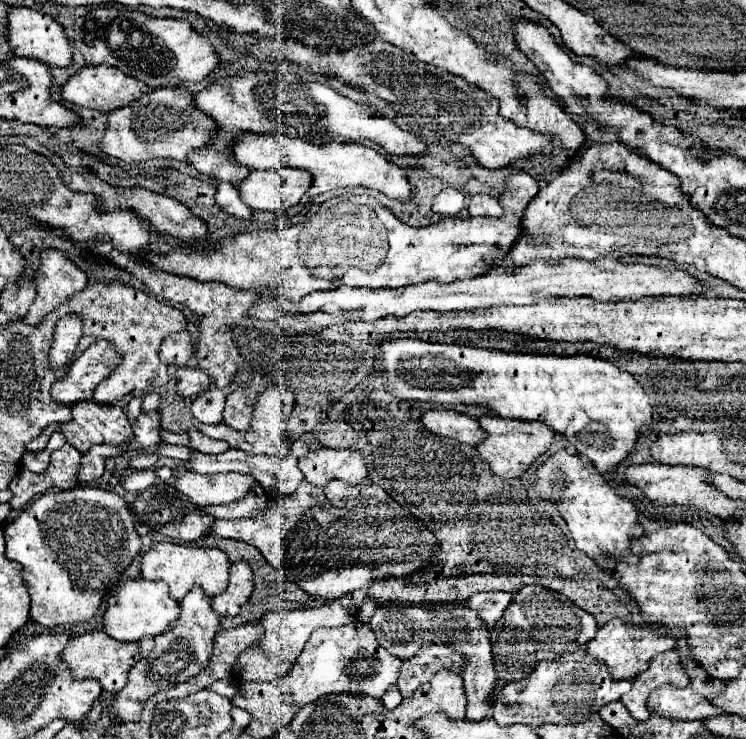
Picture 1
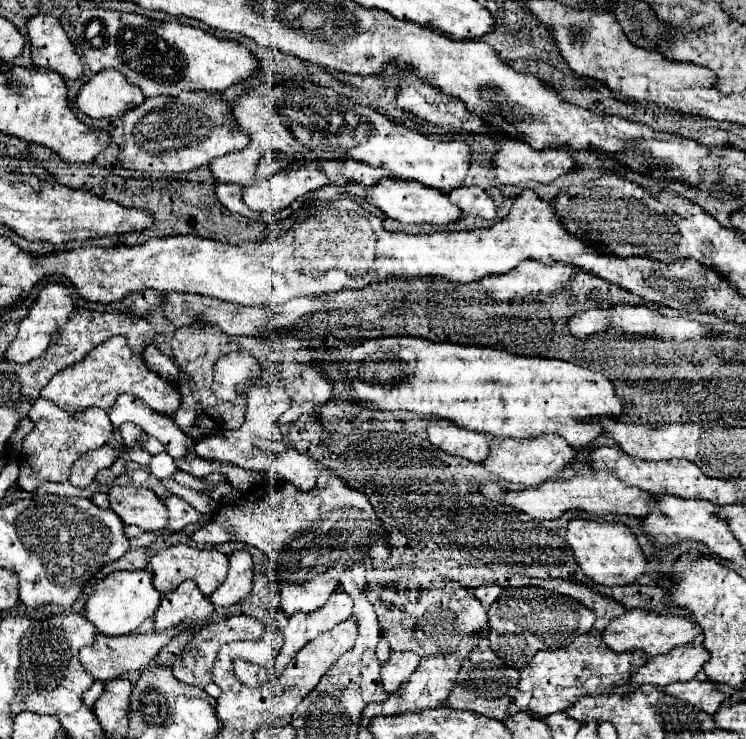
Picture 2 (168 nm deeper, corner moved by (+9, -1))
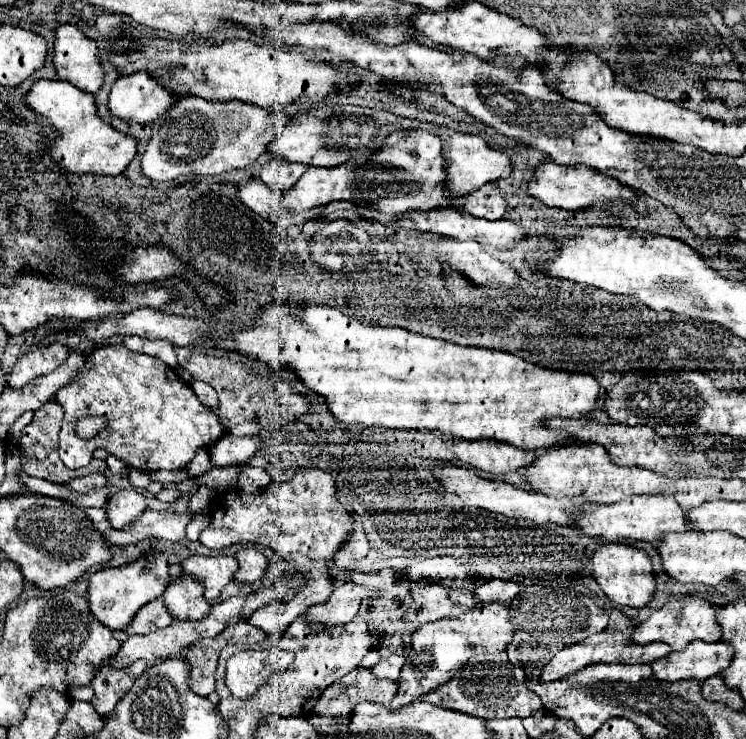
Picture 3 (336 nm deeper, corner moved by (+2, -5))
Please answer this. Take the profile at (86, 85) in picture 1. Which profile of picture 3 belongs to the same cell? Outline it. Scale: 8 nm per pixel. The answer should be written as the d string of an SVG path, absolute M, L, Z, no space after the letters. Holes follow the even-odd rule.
M147 73L121 75L109 93L109 113L123 121L151 123L167 113L173 97Z

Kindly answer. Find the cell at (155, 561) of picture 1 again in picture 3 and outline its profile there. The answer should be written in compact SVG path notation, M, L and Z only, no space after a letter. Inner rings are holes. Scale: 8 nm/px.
M191 555L181 563L181 573L191 575L193 579L205 585L207 601L219 597L223 587L233 579L235 571L237 571L237 559L229 555L221 555L221 557Z

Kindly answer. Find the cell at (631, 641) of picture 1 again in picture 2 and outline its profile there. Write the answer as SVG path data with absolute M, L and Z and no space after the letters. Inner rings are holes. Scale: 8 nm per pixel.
M632 609L632 611L626 611L624 615L616 617L614 621L610 621L606 631L602 633L602 639L616 653L642 649L642 651L646 651L646 655L650 659L652 655L668 653L678 645L692 643L700 633L702 633L702 627L690 619L676 619L676 615L658 615L658 613L644 611L644 609Z

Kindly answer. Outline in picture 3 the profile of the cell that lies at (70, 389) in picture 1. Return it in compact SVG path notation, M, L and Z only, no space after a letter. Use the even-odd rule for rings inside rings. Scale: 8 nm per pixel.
M123 343L95 347L93 353L89 355L89 363L83 369L83 373L79 373L69 385L59 389L55 395L55 401L65 409L63 427L59 435L59 455L61 455L61 461L69 469L81 469L89 465L93 457L91 453L97 447L105 447L111 455L117 455L127 465L143 469L143 471L183 469L191 461L197 449L209 447L217 443L217 439L223 437L223 427L217 415L209 407L199 403L193 389L169 365L165 365L163 361L151 355L135 353L127 349ZM83 417L105 417L107 429L97 433L93 439L81 439L75 433L75 425Z

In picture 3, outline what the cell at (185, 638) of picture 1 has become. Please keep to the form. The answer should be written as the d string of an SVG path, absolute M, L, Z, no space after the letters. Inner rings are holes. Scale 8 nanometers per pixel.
M177 577L163 593L163 601L173 619L203 619L211 611L211 603L203 597L203 583L191 577Z

